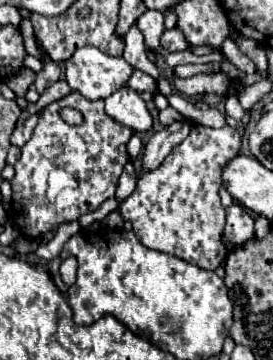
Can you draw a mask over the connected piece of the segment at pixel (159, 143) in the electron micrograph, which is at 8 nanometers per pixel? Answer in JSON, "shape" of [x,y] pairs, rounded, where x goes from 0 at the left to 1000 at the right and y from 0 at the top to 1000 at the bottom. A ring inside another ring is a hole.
{"shape":[[[667,336],[667,342],[630,342],[623,353],[601,353],[593,364],[564,369],[564,375],[549,381],[549,392],[535,397],[535,408],[527,408],[520,481],[513,481],[513,486],[542,481],[542,475],[557,475],[557,469],[579,469],[586,453],[601,447],[601,436],[630,419],[630,408],[681,386],[696,353],[703,353],[703,342]]]}

